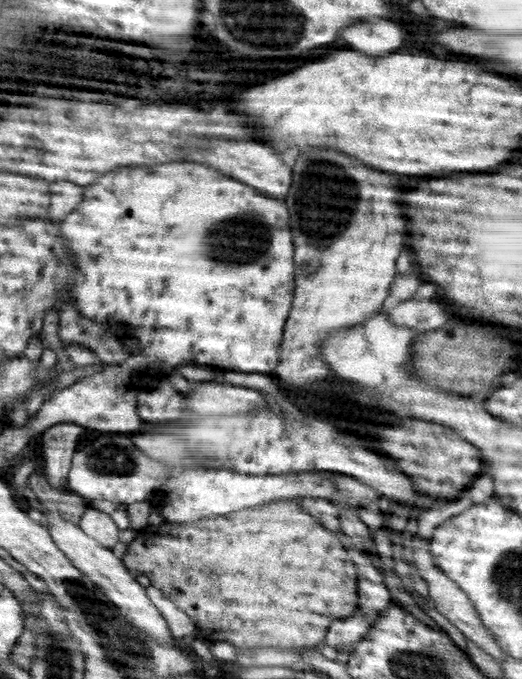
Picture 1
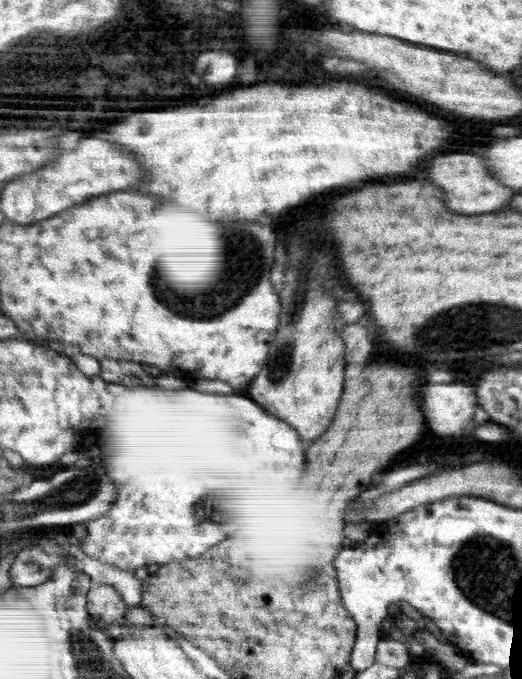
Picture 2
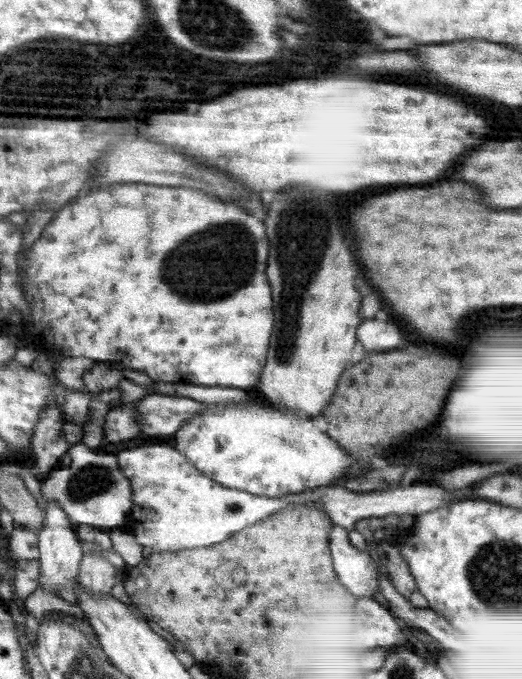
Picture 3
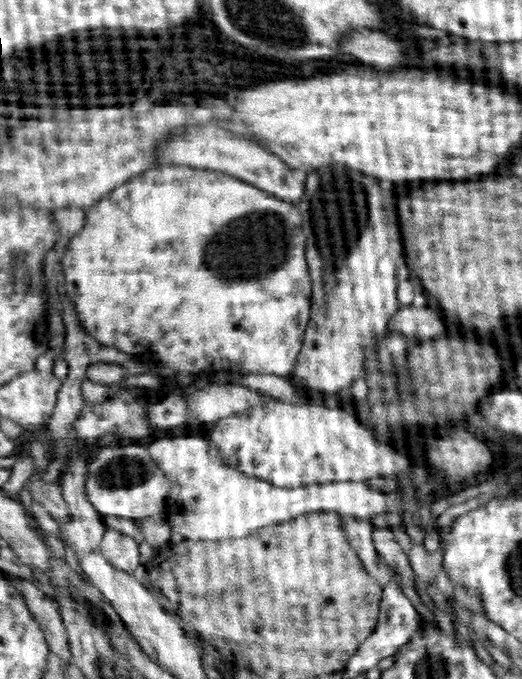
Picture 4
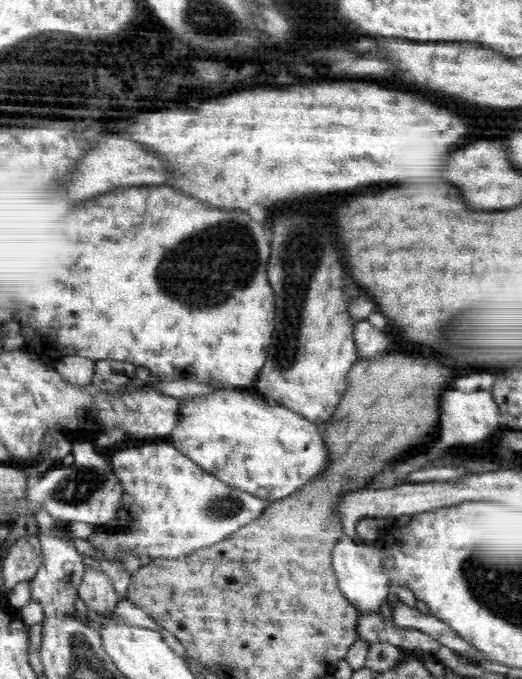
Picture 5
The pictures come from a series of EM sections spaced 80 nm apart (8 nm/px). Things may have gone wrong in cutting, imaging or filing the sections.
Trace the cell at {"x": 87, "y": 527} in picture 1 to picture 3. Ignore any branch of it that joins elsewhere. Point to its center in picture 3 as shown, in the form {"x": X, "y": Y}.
{"x": 97, "y": 576}

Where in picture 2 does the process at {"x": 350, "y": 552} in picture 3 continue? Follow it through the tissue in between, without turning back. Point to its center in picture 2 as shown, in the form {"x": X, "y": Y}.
{"x": 490, "y": 579}

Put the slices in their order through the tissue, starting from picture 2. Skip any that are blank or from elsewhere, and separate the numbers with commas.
2, 5, 3, 4, 1

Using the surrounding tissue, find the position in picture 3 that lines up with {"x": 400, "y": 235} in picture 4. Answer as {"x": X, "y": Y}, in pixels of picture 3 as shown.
{"x": 369, "y": 246}

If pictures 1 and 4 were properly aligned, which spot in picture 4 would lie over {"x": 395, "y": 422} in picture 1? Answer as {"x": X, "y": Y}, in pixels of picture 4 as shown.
{"x": 412, "y": 428}

